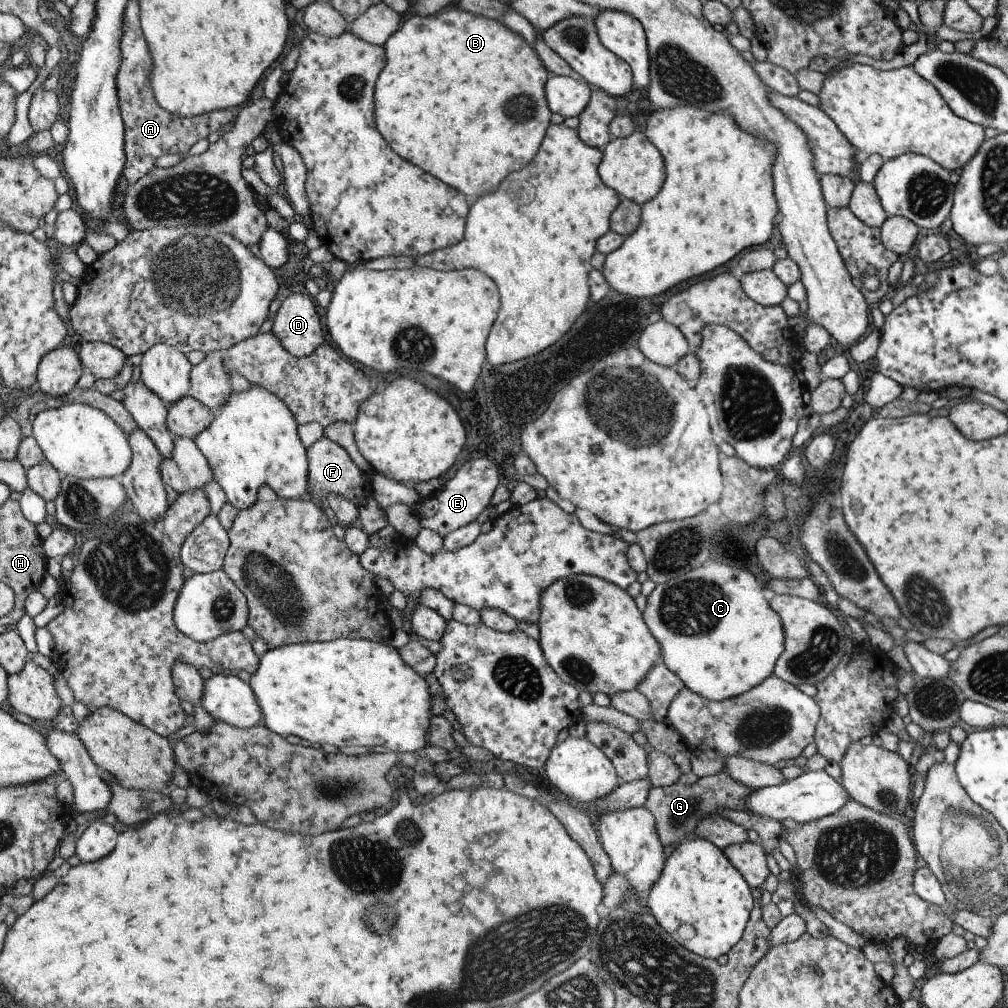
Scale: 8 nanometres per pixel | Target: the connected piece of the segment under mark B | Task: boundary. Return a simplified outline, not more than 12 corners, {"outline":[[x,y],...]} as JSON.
{"outline":[[501,21],[383,44],[388,146],[471,200],[529,166],[550,77]]}

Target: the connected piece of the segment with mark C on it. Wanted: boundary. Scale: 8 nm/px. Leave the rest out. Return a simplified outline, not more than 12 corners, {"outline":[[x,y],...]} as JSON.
{"outline":[[712,560],[657,584],[665,667],[723,701],[784,650],[760,579]]}

